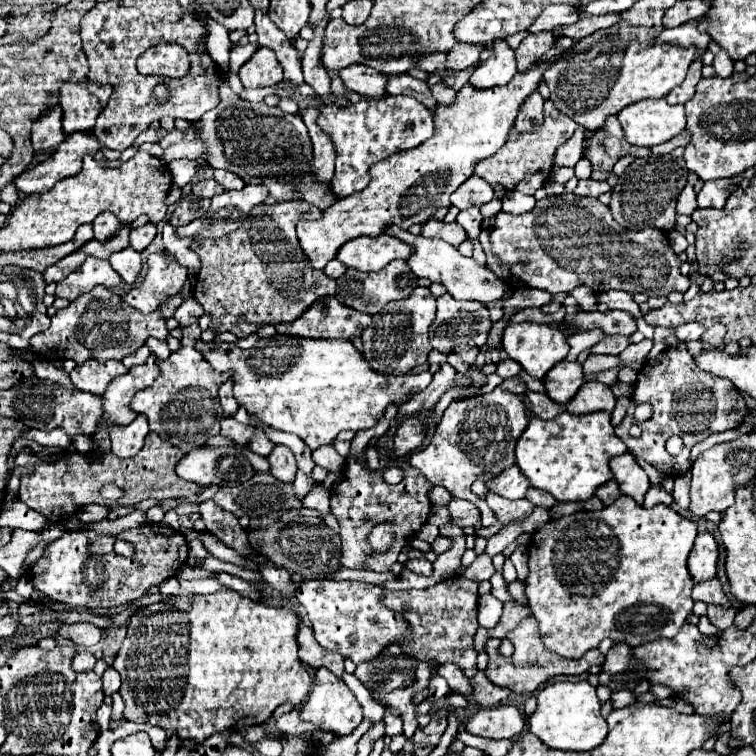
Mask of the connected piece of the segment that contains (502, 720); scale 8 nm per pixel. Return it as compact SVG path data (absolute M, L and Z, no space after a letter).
M511 705L479 709L467 721L467 731L485 739L517 739L523 729L525 717Z

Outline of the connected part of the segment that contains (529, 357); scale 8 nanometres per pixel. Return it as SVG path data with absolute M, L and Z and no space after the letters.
M509 323L503 333L503 349L507 355L521 363L521 367L535 379L543 379L551 367L555 367L559 361L563 361L569 353L567 337L551 325L539 325L539 323Z

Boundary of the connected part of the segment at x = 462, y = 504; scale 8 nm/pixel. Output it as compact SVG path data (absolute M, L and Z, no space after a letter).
M453 499L449 503L449 511L451 511L453 521L459 527L469 527L469 525L479 525L481 523L481 513L479 513L479 509L471 501Z

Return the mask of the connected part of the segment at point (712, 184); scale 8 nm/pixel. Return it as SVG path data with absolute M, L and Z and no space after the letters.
M733 177L733 179L723 179L723 181L707 181L699 195L697 195L697 201L699 201L699 207L717 207L721 209L727 201L727 197L731 195L729 187L733 185L739 185L741 177Z

